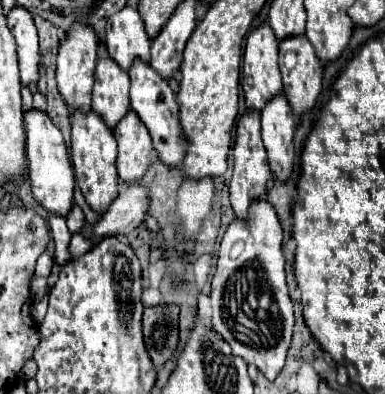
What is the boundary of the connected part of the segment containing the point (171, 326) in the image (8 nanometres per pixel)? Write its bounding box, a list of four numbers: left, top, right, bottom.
[143,305,179,369]

